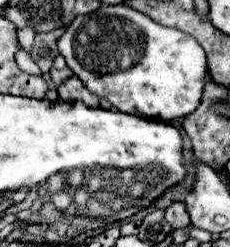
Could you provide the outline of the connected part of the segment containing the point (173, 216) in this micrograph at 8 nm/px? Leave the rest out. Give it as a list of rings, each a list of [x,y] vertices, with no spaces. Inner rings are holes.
[[[171,202],[165,208],[165,218],[173,228],[185,228],[189,224],[189,214],[181,202]]]

